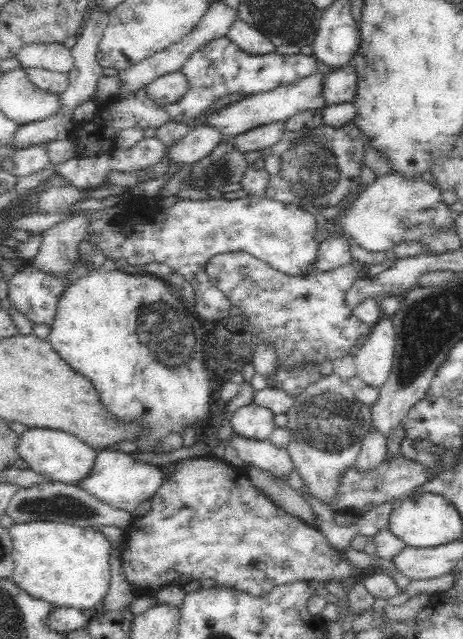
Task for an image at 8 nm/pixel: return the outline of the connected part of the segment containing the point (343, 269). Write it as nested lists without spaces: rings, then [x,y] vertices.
[[[236,251],[233,253],[216,254],[209,258],[206,264],[206,273],[210,282],[221,290],[221,292],[225,293],[225,296],[227,296],[232,306],[239,306],[239,310],[241,310],[241,313],[245,316],[245,321],[253,327],[253,330],[257,333],[259,339],[261,339],[261,341],[269,342],[269,345],[277,349],[277,357],[279,358],[281,367],[301,367],[309,362],[321,364],[325,360],[333,361],[337,358],[342,358],[343,356],[349,355],[351,353],[351,347],[355,346],[356,341],[360,340],[361,336],[367,337],[373,328],[372,325],[360,322],[354,317],[351,307],[347,307],[345,301],[343,301],[346,290],[349,290],[349,288],[353,286],[353,283],[362,276],[362,269],[357,264],[343,264],[343,266],[337,266],[337,268],[325,272],[311,272],[307,274],[307,276],[293,276],[271,268],[266,262],[255,258],[252,254],[243,251]]]

